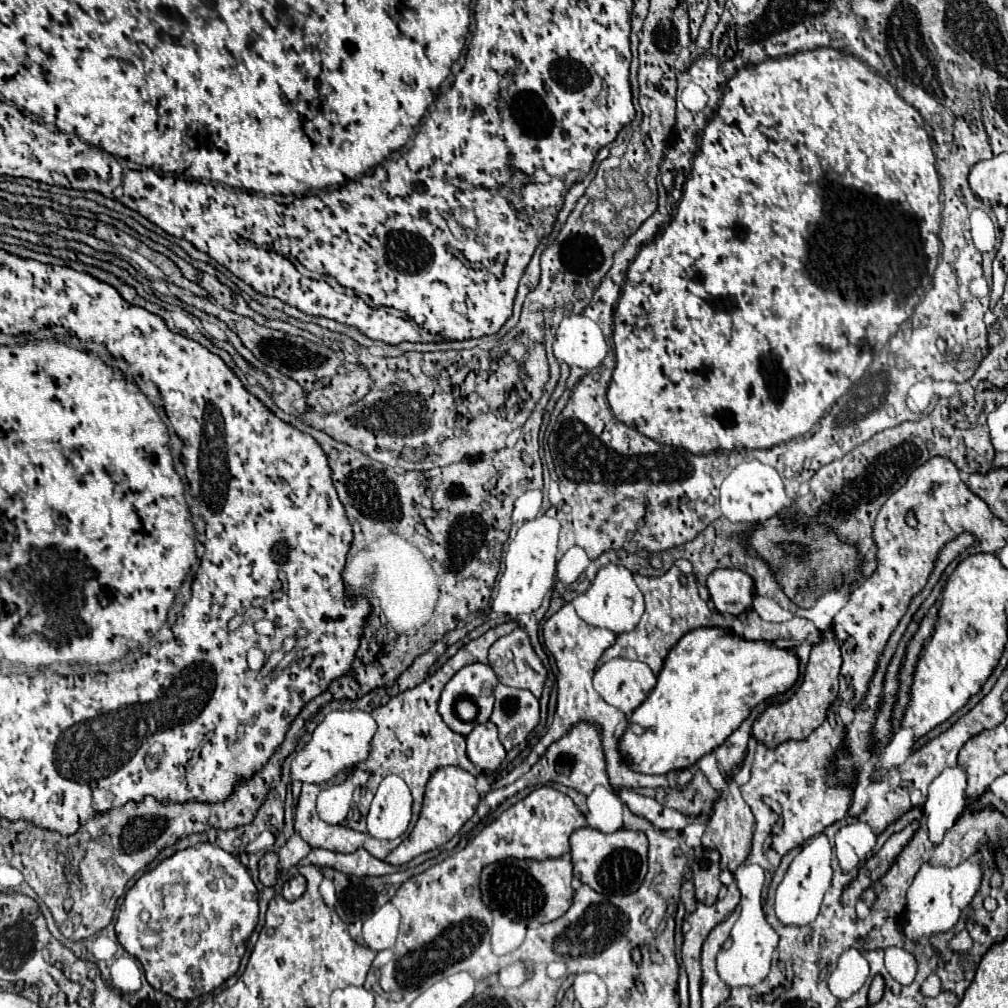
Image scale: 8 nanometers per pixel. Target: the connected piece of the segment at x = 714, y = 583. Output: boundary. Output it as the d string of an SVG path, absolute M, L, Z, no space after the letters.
M716 569L710 573L708 591L714 607L720 613L740 615L752 605L754 581L748 573L738 569Z

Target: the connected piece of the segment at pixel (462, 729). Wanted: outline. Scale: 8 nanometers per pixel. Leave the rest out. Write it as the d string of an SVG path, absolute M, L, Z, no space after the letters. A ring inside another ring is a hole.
M472 663L462 667L444 687L442 697L440 697L440 715L446 721L446 725L456 731L462 733L464 737L478 725L478 723L486 723L492 715L492 707L494 707L494 687L498 685L498 677L494 675L494 669L490 665L484 663ZM460 697L470 697L476 705L478 705L478 715L474 721L460 721L460 717L454 711L454 703Z

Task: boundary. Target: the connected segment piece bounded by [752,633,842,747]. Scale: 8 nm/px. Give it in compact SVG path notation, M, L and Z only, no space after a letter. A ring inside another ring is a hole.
M830 633L828 637L822 637L822 643L812 647L802 687L788 701L766 709L758 717L758 721L752 725L752 737L756 737L756 741L766 743L766 747L778 747L778 743L784 743L790 739L794 741L808 739L808 735L824 723L830 703L834 703L834 699L838 697L840 665L842 665L840 647L836 643L836 637Z

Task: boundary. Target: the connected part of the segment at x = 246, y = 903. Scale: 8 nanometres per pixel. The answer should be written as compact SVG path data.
M200 843L198 847L176 851L132 885L118 913L116 937L124 951L142 963L146 979L154 989L166 991L166 995L174 995L174 999L196 999L204 993L212 993L238 971L240 959L246 951L246 941L256 923L258 891L248 869L238 857L220 847Z

